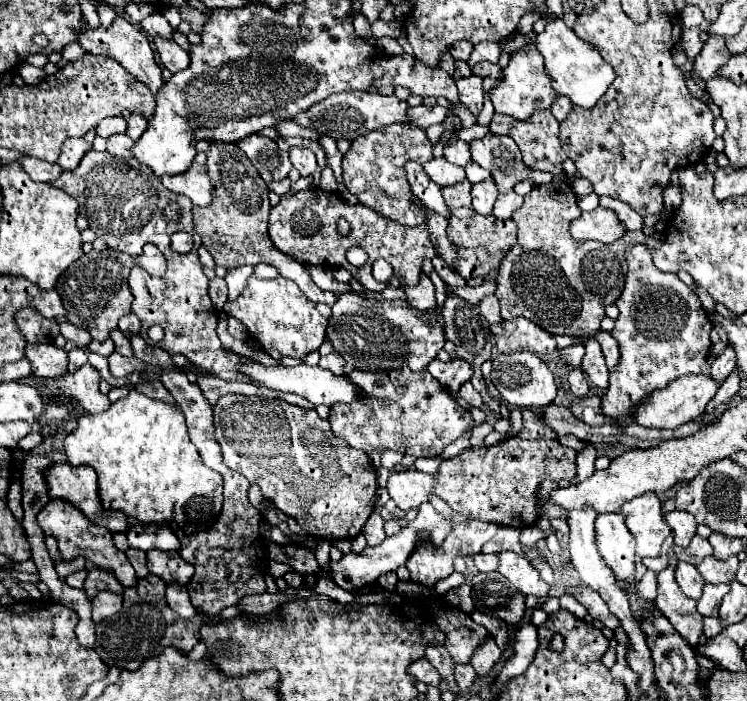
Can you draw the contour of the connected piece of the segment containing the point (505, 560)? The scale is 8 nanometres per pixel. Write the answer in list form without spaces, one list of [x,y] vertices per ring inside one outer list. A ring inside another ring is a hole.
[[[504,551],[498,555],[500,557],[500,567],[498,571],[524,595],[534,595],[534,597],[546,597],[550,591],[550,585],[540,579],[538,569],[534,569],[522,555]]]

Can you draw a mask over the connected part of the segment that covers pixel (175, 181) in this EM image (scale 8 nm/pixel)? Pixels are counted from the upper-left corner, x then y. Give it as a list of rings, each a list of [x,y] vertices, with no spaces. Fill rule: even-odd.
[[[194,163],[186,173],[162,177],[162,183],[170,191],[186,195],[194,205],[206,207],[212,201],[212,185],[208,179],[206,165]]]

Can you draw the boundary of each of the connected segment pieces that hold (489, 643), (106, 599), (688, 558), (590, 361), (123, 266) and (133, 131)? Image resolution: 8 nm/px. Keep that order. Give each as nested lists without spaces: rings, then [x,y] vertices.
[[[488,637],[486,643],[482,645],[482,649],[478,649],[478,651],[474,653],[470,665],[476,669],[478,677],[486,677],[486,675],[492,671],[492,667],[498,663],[500,655],[502,655],[502,649],[494,643],[492,637]]]
[[[100,591],[96,597],[94,597],[94,603],[92,603],[94,611],[94,621],[100,623],[108,617],[112,617],[114,613],[118,613],[122,609],[122,595],[118,593],[112,593],[112,591]]]
[[[696,535],[688,547],[674,547],[674,553],[680,561],[686,561],[686,563],[692,563],[692,565],[698,565],[704,557],[712,555],[712,549],[710,549],[710,543],[708,539],[702,539],[700,535]]]
[[[588,339],[586,341],[586,355],[582,359],[582,369],[590,377],[590,381],[602,389],[608,387],[608,367],[604,363],[602,351],[598,347],[598,341]]]
[[[104,249],[104,251],[92,251],[88,255],[82,255],[62,277],[58,277],[56,291],[62,297],[66,319],[78,327],[84,327],[92,333],[96,341],[108,339],[108,333],[118,327],[118,319],[126,313],[130,313],[132,293],[128,289],[128,273],[134,265],[134,259],[126,253]]]
[[[132,113],[128,119],[128,131],[126,133],[136,141],[140,137],[140,133],[144,133],[146,125],[148,125],[148,121],[140,113]]]

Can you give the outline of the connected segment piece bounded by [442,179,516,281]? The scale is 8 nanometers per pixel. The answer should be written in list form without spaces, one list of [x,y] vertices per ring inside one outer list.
[[[468,179],[452,187],[442,187],[442,197],[450,209],[446,235],[450,237],[452,245],[456,245],[456,253],[458,253],[454,261],[454,271],[466,281],[472,277],[492,277],[500,261],[514,247],[514,241],[516,241],[516,225],[512,219],[498,219],[492,213],[480,215],[472,209],[470,187],[472,185]]]

